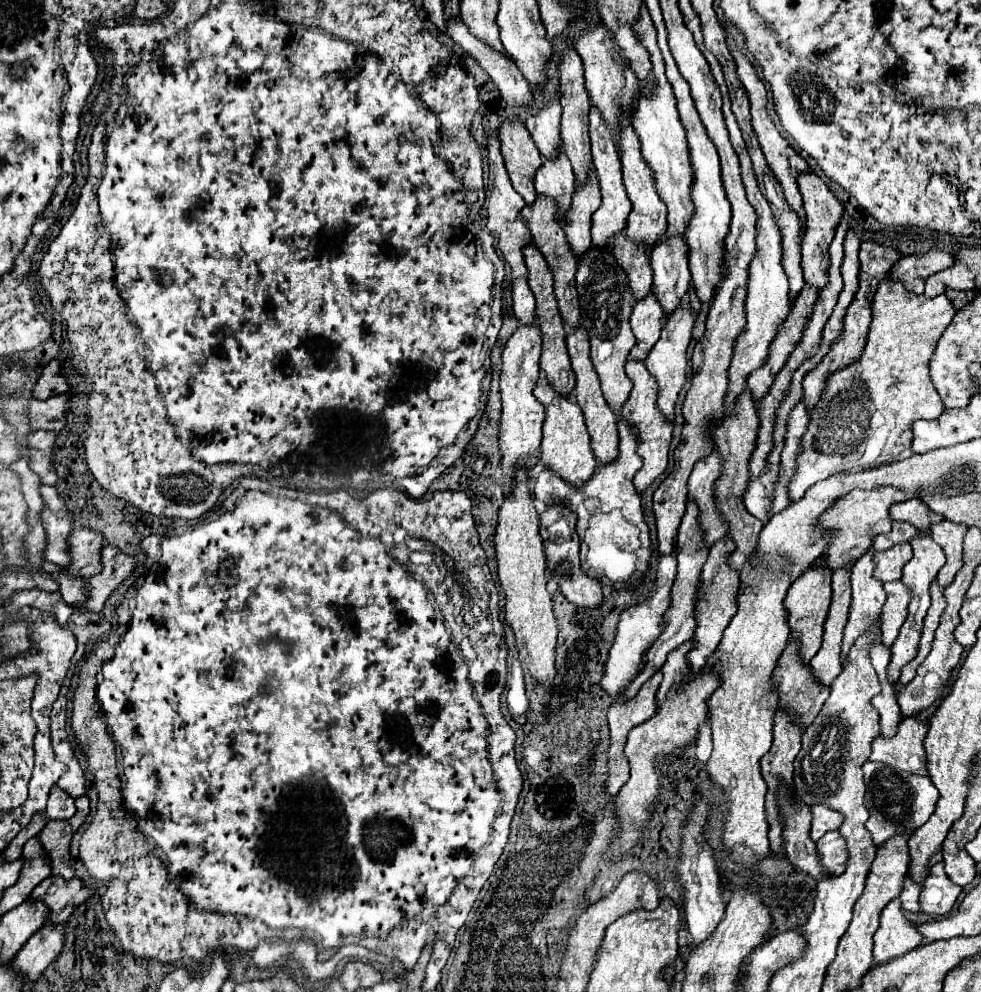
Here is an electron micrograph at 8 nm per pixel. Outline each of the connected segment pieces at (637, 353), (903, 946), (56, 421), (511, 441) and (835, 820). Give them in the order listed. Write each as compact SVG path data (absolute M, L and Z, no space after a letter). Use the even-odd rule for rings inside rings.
M649 292L645 298L635 302L629 324L637 342L629 352L629 358L635 360L647 358L647 350L651 350L651 344L655 344L659 338L659 330L663 326L663 314L665 312L653 292Z
M893 898L881 910L879 920L881 920L881 924L873 936L873 942L875 942L873 956L875 956L877 964L889 962L891 958L897 958L921 944L921 934L903 916L899 898Z
M53 396L45 402L31 398L27 408L29 428L31 430L53 430L59 432L65 426L65 412L67 412L69 396Z
M521 324L507 338L501 352L501 454L503 454L503 476L499 480L503 494L511 492L513 466L517 462L525 464L529 470L535 466L535 450L541 442L541 424L545 418L543 406L533 396L533 386L539 374L539 356L541 356L541 330L537 324Z
M817 804L811 806L811 816L813 816L813 820L811 820L809 836L813 840L819 840L829 830L837 830L843 822L843 816L839 812L835 812L827 806L817 806Z

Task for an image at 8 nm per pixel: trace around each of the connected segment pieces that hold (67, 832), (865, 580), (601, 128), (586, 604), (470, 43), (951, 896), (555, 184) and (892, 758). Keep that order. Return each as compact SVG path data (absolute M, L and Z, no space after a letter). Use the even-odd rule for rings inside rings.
M81 796L75 800L77 812L69 820L51 820L45 824L45 828L37 834L39 842L43 844L43 850L49 860L51 876L61 876L65 880L73 878L73 870L69 866L69 844L73 832L85 822L89 814L89 798Z
M873 546L855 560L851 566L851 606L849 620L843 630L843 654L851 648L851 642L863 634L875 620L879 620L881 606L885 600L883 584L873 576Z
M591 106L589 112L589 136L591 136L591 156L593 156L593 166L599 178L599 190L601 190L601 206L599 210L593 212L593 224L591 224L591 236L593 236L593 244L595 246L607 246L609 238L615 234L615 230L623 230L625 222L627 222L627 214L631 212L631 202L625 194L625 186L621 182L621 170L619 170L619 156L615 150L615 142L613 142L613 134L607 126L607 122L603 120L601 112Z
M554 504L540 515L539 533L543 538L544 551L547 560L547 568L551 572L551 578L559 584L561 594L573 602L575 606L581 608L597 608L603 600L601 594L601 584L597 578L591 578L591 574L587 574L581 566L579 560L579 536L576 532L575 517L573 524L569 522L568 516L563 516L563 504Z
M459 14L449 16L447 36L451 36L469 56L473 56L481 68L491 76L493 84L499 88L501 96L509 104L529 104L531 90L529 82L521 76L519 68L503 52L493 50L489 44L473 36Z
M943 862L931 866L929 876L923 882L923 890L919 896L921 910L931 916L945 916L953 908L961 894L961 888L949 880L943 870Z
M559 150L553 158L543 158L543 164L537 168L533 180L537 192L551 194L551 198L559 200L557 218L563 220L563 210L567 210L567 202L571 202L573 186L573 170L563 150Z
M903 718L897 726L897 732L891 738L879 734L873 740L869 760L877 760L905 772L927 776L925 750L923 750L925 732L927 722L919 722L917 718Z

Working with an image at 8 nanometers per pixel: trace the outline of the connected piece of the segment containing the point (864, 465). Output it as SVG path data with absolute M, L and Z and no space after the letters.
M891 276L879 282L871 304L867 342L859 360L829 374L819 402L811 408L811 414L831 414L831 422L839 418L839 426L827 426L827 438L823 438L823 446L819 446L819 462L811 464L811 470L807 470L807 474L811 474L811 486L815 484L815 478L831 478L835 474L859 472L891 462L911 446L911 426L915 420L939 418L945 406L929 378L929 358L935 342L939 340L939 334L943 334L953 316L955 308L945 294L935 298L925 298L923 294L917 296L911 294L903 282L893 280Z

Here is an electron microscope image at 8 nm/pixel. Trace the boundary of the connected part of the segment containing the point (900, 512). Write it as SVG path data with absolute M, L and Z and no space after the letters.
M909 498L909 500L905 500L905 502L893 504L893 506L891 506L891 518L893 518L893 520L911 522L915 528L921 528L921 530L925 530L925 532L929 532L929 524L931 524L931 522L943 520L943 516L931 512L919 498Z

